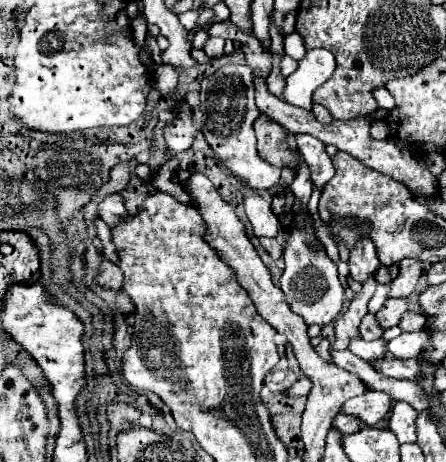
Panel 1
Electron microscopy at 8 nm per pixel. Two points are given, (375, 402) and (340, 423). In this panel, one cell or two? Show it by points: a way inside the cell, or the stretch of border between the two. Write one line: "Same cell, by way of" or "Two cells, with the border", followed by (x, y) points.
Two cells, with the border (341, 412), (347, 413), (348, 415), (355, 415), (358, 419), (360, 419), (360, 421), (363, 421), (364, 425)

